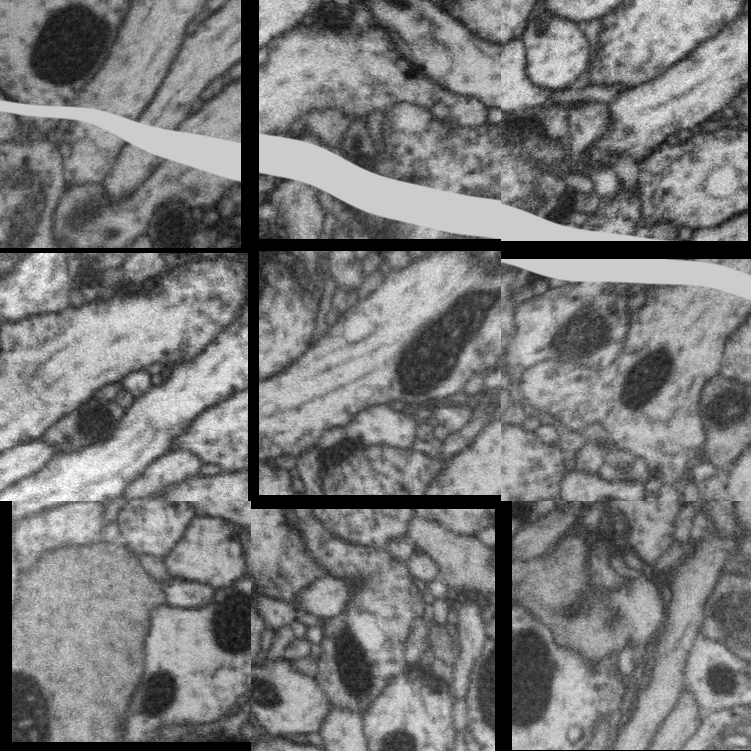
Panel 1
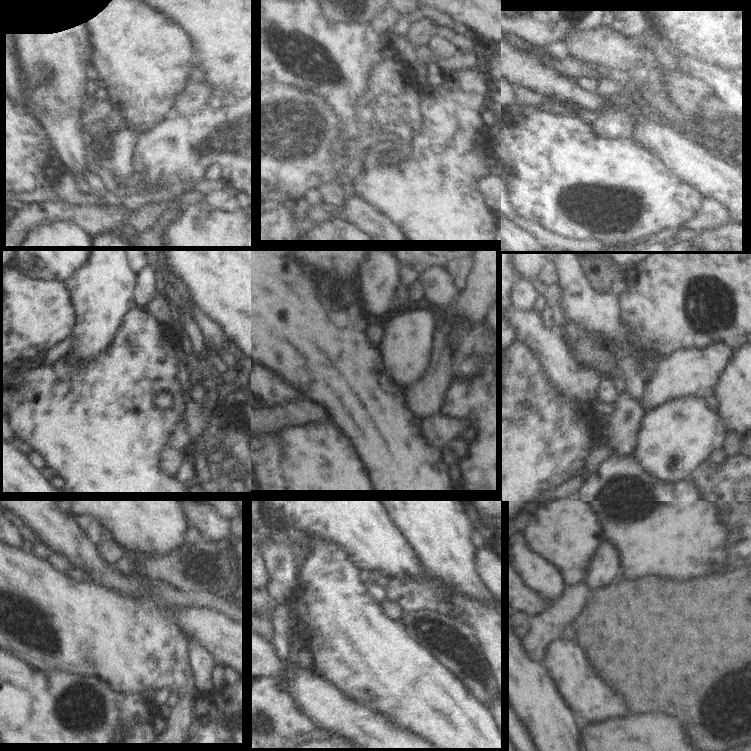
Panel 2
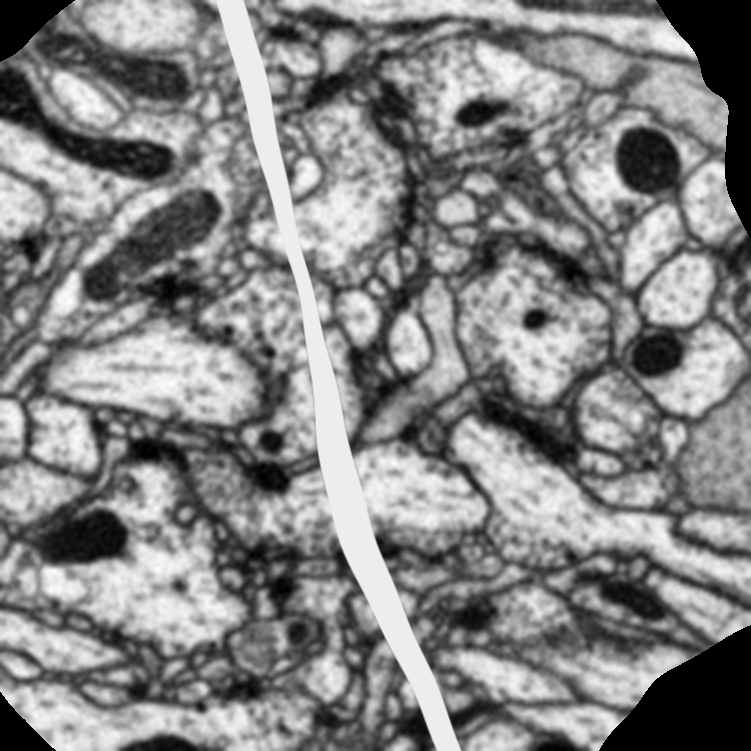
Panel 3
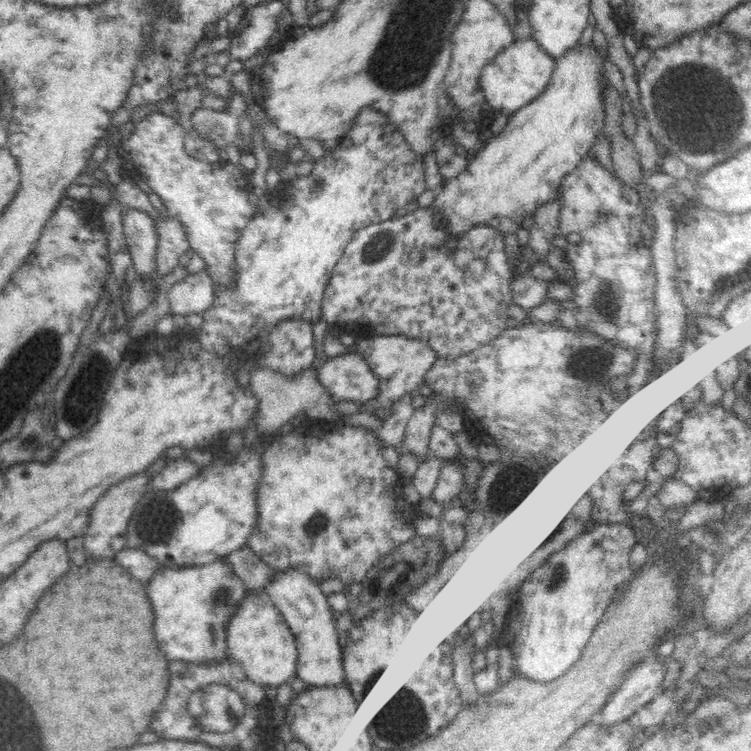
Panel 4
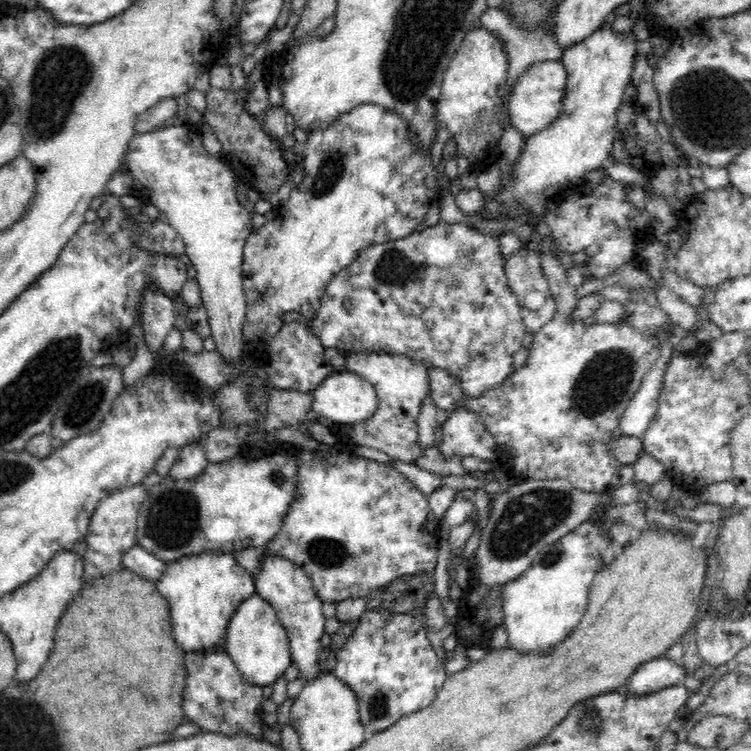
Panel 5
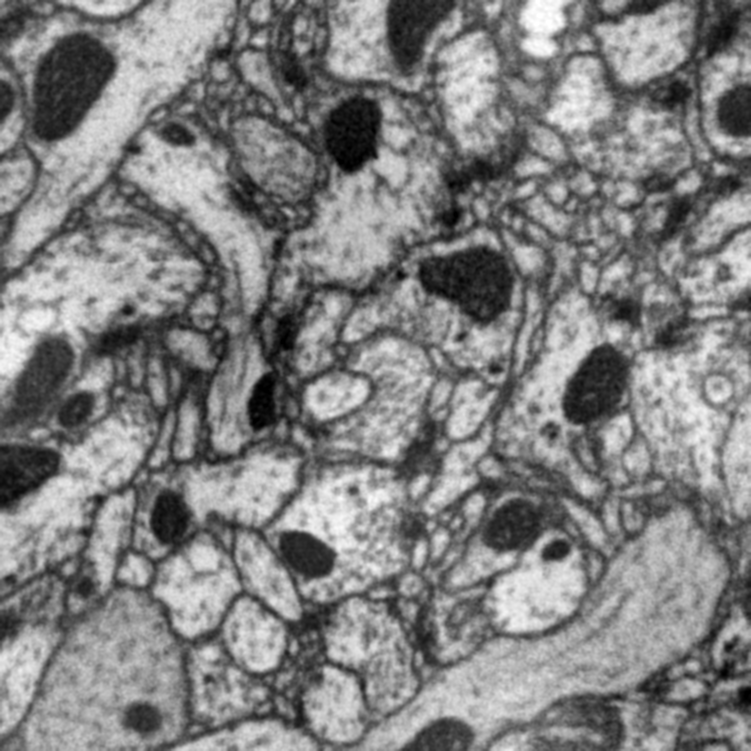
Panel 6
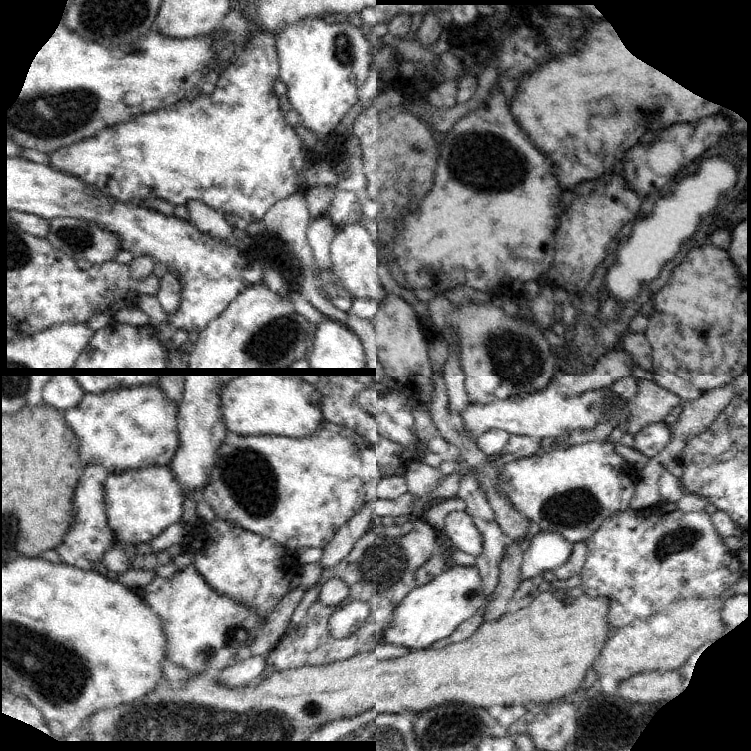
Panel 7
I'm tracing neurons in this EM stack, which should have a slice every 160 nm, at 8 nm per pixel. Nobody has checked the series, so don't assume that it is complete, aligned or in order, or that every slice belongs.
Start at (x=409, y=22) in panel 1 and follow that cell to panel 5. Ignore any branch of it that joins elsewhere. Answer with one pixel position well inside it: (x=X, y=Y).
(x=537, y=102)

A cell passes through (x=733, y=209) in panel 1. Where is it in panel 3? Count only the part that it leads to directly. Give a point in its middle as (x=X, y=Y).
(x=10, y=208)

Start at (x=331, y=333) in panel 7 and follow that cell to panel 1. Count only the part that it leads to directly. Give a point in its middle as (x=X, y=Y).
(x=381, y=425)

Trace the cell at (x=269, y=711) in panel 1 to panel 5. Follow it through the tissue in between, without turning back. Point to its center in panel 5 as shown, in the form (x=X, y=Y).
(x=256, y=643)

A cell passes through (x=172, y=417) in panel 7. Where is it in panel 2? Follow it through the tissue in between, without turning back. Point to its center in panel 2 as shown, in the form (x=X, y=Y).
(x=671, y=527)

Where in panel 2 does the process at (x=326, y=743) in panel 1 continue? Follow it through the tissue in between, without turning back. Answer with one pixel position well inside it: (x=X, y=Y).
(x=695, y=371)

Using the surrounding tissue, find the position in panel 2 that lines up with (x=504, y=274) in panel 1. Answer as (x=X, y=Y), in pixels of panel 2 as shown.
(x=224, y=236)

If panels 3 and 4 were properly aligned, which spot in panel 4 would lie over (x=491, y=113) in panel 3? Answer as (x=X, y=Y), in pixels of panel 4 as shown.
(x=535, y=620)

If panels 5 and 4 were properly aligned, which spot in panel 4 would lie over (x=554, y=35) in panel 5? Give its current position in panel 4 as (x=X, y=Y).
(x=553, y=22)

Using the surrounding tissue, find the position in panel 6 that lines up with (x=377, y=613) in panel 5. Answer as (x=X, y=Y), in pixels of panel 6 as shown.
(x=364, y=611)

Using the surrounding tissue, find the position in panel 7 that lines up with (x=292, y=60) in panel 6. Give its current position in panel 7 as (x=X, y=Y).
(x=464, y=72)

